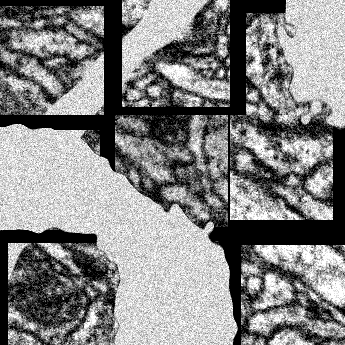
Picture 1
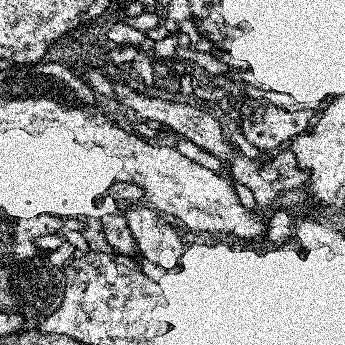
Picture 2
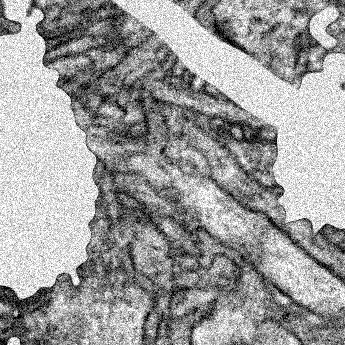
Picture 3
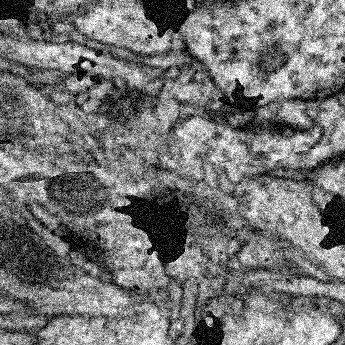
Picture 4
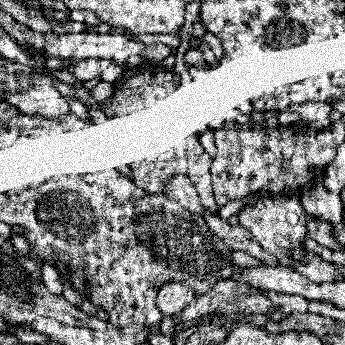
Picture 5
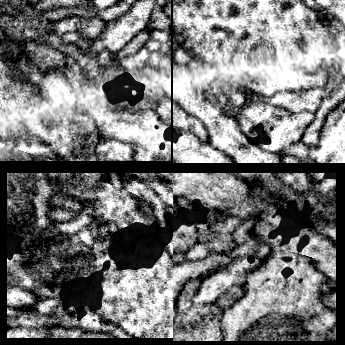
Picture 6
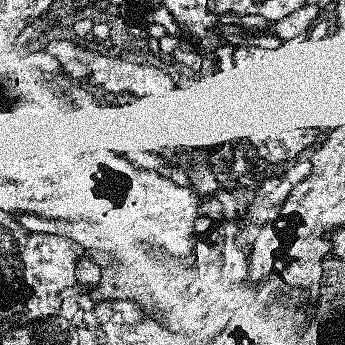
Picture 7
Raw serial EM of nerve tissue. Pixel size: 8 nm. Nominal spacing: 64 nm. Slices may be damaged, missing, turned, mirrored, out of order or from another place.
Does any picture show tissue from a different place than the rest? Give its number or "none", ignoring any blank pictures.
none

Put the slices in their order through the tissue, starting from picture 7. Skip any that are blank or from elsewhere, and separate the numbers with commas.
7, 2, 6, 3, 1, 4, 5

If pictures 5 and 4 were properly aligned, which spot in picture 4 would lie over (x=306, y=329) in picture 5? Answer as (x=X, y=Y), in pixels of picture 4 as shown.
(x=323, y=314)

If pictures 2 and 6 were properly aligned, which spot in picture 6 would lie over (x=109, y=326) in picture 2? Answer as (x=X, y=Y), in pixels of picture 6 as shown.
(x=136, y=300)

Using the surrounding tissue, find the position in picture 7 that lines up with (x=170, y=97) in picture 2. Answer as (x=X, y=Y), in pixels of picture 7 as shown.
(x=133, y=61)

